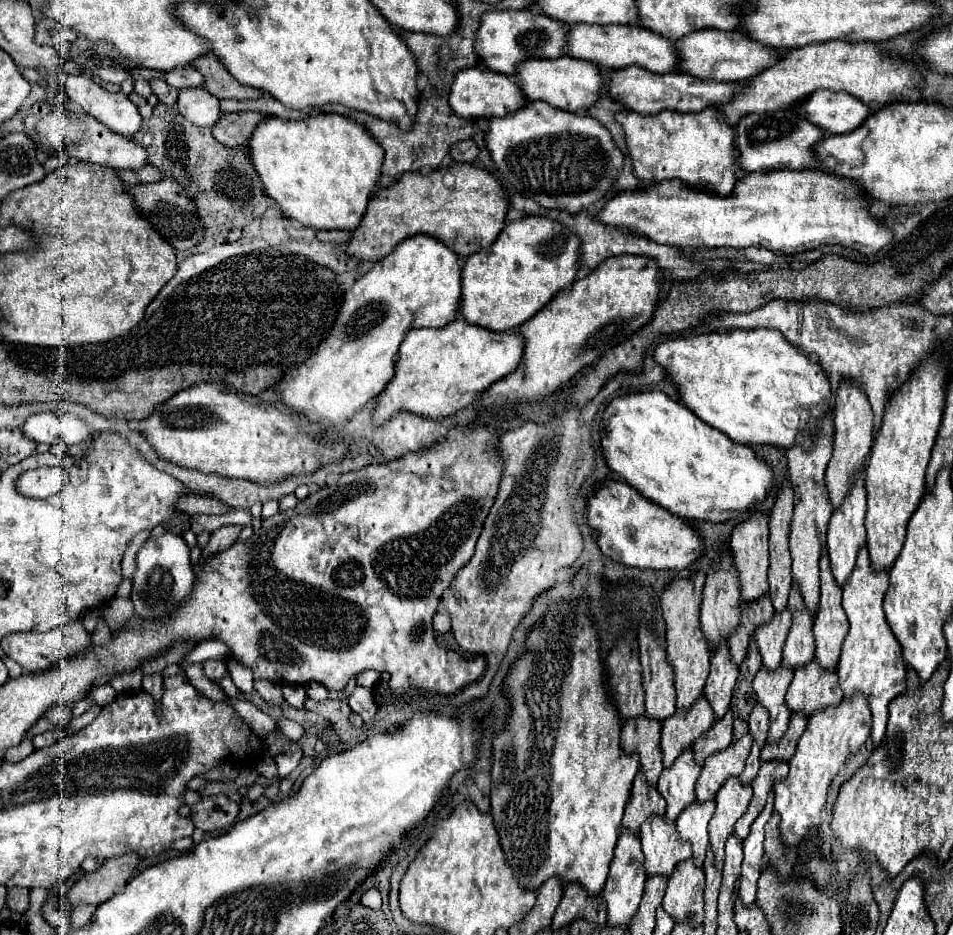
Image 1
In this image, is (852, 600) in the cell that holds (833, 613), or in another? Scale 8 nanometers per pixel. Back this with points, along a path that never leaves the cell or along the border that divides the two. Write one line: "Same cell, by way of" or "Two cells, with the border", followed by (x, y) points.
Two cells, with the border (836, 668), (841, 656), (843, 641), (845, 640), (847, 633), (849, 632), (849, 622), (845, 610), (842, 606), (842, 586)

